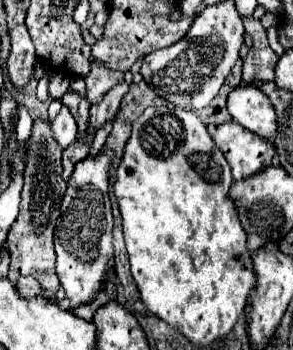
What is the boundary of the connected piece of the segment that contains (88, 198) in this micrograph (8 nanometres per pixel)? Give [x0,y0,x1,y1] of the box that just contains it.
[55,152,113,310]

